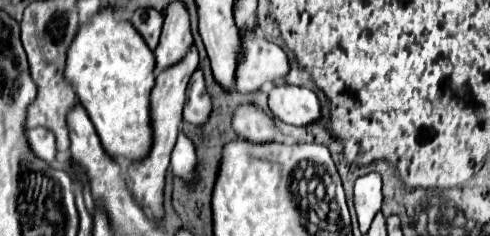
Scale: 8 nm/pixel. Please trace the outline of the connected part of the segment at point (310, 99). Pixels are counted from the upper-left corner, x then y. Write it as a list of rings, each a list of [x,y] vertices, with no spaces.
[[[291,84],[275,86],[271,90],[269,108],[281,122],[291,126],[307,126],[321,120],[321,104],[317,94]]]

